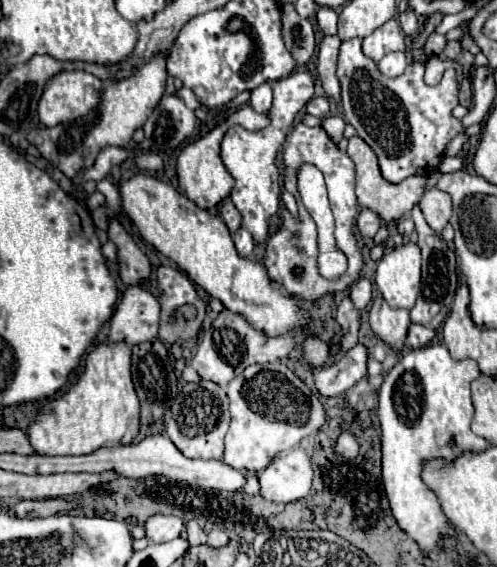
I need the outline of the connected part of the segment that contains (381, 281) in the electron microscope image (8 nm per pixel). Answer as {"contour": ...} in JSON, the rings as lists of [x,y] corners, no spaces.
{"contour":[[[404,242],[400,248],[394,248],[392,252],[386,252],[376,270],[376,286],[382,294],[382,298],[394,306],[394,308],[406,308],[410,310],[414,306],[418,294],[421,292],[421,251],[416,242]]]}

